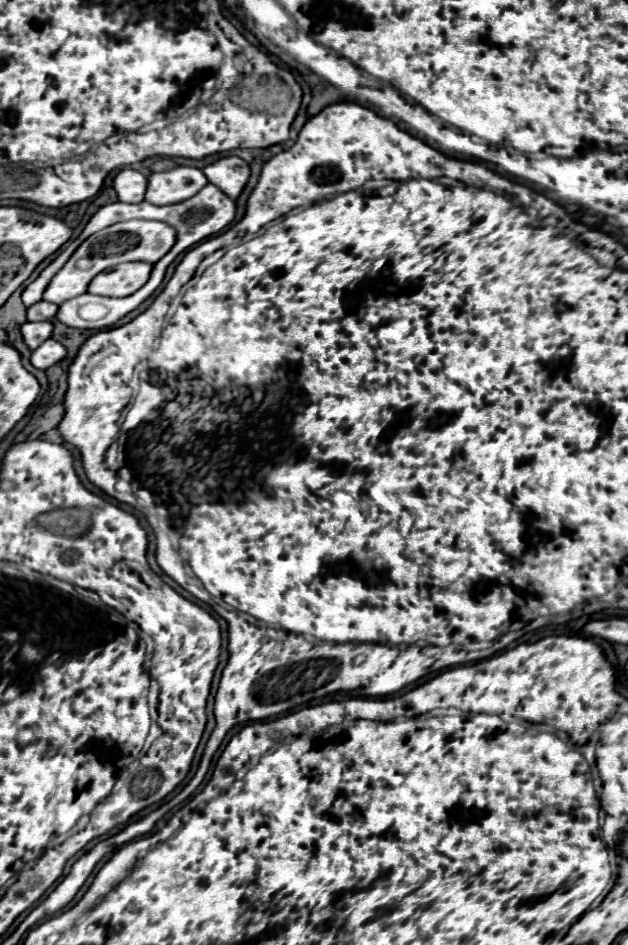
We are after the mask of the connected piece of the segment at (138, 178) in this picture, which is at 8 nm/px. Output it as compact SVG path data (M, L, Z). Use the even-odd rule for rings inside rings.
M123 168L113 180L113 188L121 202L141 202L145 198L147 178L133 168Z

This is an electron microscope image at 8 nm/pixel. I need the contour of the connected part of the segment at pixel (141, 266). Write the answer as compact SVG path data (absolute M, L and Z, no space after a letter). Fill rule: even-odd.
M129 262L121 264L115 270L101 272L101 276L95 276L93 284L89 284L91 294L99 296L131 296L137 292L145 282L149 280L153 270L153 264L149 262Z

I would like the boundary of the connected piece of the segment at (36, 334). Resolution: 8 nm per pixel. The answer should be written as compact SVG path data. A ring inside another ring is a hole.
M25 322L23 328L23 338L27 342L27 346L31 350L35 350L37 346L41 346L47 338L51 338L53 334L53 324L51 322Z

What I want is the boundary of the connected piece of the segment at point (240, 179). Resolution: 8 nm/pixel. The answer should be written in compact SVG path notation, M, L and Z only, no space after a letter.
M227 156L221 158L209 166L203 168L207 180L211 184L215 184L225 196L229 196L231 200L237 200L239 194L243 192L249 176L251 176L251 168L245 160L237 158L237 156Z

